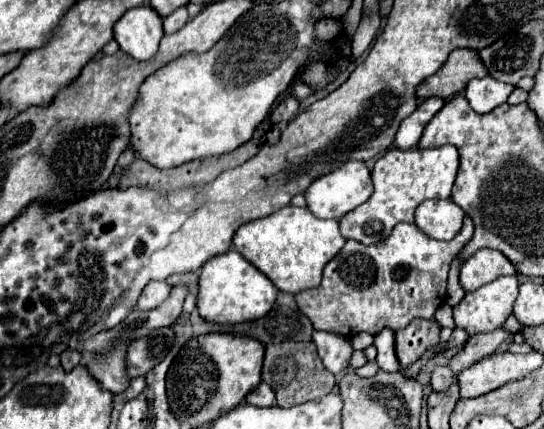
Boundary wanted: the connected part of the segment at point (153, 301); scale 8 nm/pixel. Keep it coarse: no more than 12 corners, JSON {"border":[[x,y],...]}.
{"border":[[150,281],[136,309],[154,309],[170,295],[166,281]]}

